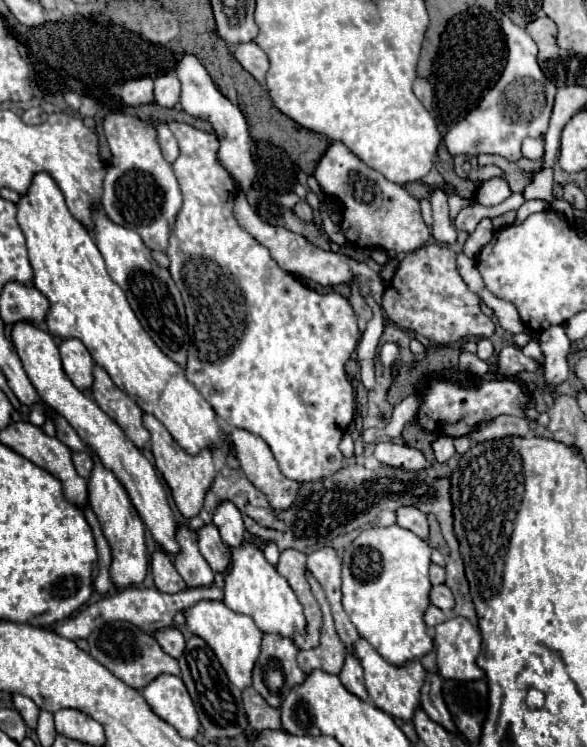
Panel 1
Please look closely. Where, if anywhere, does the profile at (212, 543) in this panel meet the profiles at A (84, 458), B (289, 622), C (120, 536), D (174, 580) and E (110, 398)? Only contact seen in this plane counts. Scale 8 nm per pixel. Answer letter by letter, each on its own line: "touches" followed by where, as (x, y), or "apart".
A: apart
B: touches (230, 559)
C: apart
D: apart
E: apart

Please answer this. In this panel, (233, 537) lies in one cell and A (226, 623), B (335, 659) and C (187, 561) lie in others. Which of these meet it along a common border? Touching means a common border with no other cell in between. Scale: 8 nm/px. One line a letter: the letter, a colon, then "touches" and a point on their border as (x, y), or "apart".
A: apart
B: apart
C: apart

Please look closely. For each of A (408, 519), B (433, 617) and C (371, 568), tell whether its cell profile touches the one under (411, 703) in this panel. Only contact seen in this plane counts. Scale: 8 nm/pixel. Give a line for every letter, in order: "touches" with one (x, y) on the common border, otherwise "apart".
A: apart
B: apart
C: touches (383, 656)

